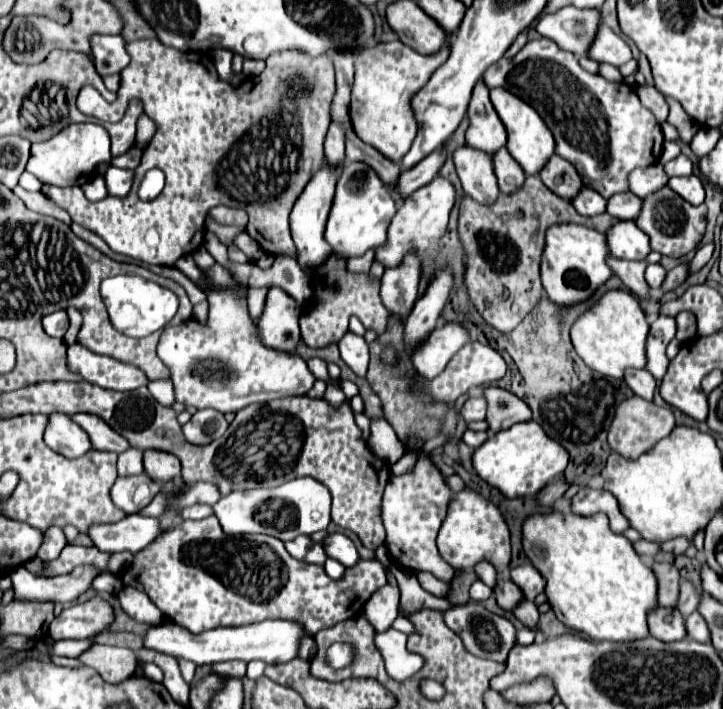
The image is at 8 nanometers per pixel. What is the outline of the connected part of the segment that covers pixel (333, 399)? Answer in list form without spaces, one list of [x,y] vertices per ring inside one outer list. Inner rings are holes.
[[[340,378],[333,379],[332,382],[326,384],[324,398],[326,398],[332,406],[336,406],[336,408],[346,400],[344,392],[340,389]]]

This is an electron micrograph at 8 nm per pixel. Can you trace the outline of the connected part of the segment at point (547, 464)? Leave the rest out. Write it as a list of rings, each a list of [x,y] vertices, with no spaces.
[[[534,420],[514,424],[508,430],[492,434],[476,452],[474,452],[474,468],[476,474],[488,482],[490,486],[498,488],[508,498],[518,496],[532,496],[542,490],[548,482],[552,482],[558,474],[564,472],[568,464],[568,452],[560,448]]]

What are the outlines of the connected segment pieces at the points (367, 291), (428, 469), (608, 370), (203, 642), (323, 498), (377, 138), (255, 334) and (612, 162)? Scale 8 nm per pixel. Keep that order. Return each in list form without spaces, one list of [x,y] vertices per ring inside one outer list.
[[[332,254],[320,268],[314,270],[316,276],[314,276],[314,288],[316,288],[316,300],[314,300],[314,306],[308,310],[306,316],[300,318],[300,330],[302,330],[302,340],[312,346],[312,348],[324,348],[328,346],[330,342],[338,342],[340,336],[344,336],[344,332],[348,332],[349,318],[354,316],[360,319],[360,322],[366,326],[366,328],[372,328],[376,330],[376,334],[382,334],[386,330],[386,322],[388,322],[388,310],[384,308],[382,300],[380,300],[380,294],[378,294],[378,288],[380,288],[380,282],[370,282],[368,274],[352,274],[348,272],[346,268],[346,258],[344,256],[336,256]]]
[[[408,438],[404,440],[404,448],[416,450],[418,460],[416,464],[400,476],[392,476],[384,490],[382,500],[382,520],[386,528],[386,548],[390,562],[400,566],[402,570],[416,574],[416,572],[430,572],[440,580],[452,580],[454,570],[448,566],[446,560],[438,554],[436,548],[436,536],[444,522],[444,516],[448,512],[448,504],[452,502],[454,494],[448,488],[442,472],[432,464],[430,456],[422,452],[424,442],[420,438]]]
[[[608,290],[590,310],[580,314],[570,330],[572,344],[576,354],[584,360],[584,364],[600,374],[622,378],[624,368],[644,368],[644,340],[648,336],[646,316],[636,300],[626,290]]]
[[[264,620],[258,624],[248,624],[238,628],[214,628],[202,634],[190,634],[188,630],[172,622],[164,622],[156,628],[150,628],[144,634],[144,646],[156,652],[186,658],[196,666],[208,666],[208,664],[228,662],[228,660],[242,660],[242,662],[264,660],[266,664],[278,664],[278,662],[290,662],[292,658],[296,658],[300,638],[304,638],[304,628],[286,620]]]
[[[296,478],[280,488],[260,488],[248,492],[232,492],[214,504],[214,516],[222,530],[230,536],[240,534],[270,534],[282,542],[296,536],[310,536],[326,530],[331,522],[331,494],[324,484],[312,478]]]
[[[400,40],[380,42],[358,52],[350,108],[356,136],[362,142],[374,146],[388,160],[400,164],[418,132],[416,120],[410,110],[410,100],[430,80],[434,70],[448,60],[448,54],[450,46],[444,46],[434,54],[418,54],[416,50],[404,46]]]
[[[212,264],[208,270],[202,270],[202,292],[206,294],[208,300],[208,320],[202,324],[196,318],[186,320],[180,326],[168,326],[164,328],[160,342],[158,342],[158,358],[164,362],[164,366],[170,370],[170,380],[174,384],[174,398],[176,402],[194,408],[194,410],[204,410],[204,408],[214,408],[222,414],[226,412],[238,412],[248,404],[254,402],[268,402],[276,398],[288,398],[288,396],[304,396],[312,384],[314,384],[314,374],[308,370],[306,360],[302,360],[300,354],[288,354],[280,352],[274,348],[266,348],[260,340],[260,330],[256,320],[250,318],[246,298],[238,296],[236,292],[244,290],[242,284],[238,284],[228,268],[222,268],[220,264]]]
[[[548,38],[530,40],[514,58],[502,58],[492,64],[492,68],[488,68],[488,72],[484,74],[484,82],[488,84],[488,88],[502,86],[518,98],[526,100],[526,104],[530,104],[550,128],[556,140],[556,154],[574,164],[582,178],[582,184],[596,190],[604,198],[610,198],[616,192],[626,192],[626,176],[634,168],[652,166],[660,158],[664,142],[660,124],[656,122],[654,114],[640,104],[636,92],[624,82],[608,82],[598,74],[588,74],[584,68],[580,68],[574,54],[560,50]]]

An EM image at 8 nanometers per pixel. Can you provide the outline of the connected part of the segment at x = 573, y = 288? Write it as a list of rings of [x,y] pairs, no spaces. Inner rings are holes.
[[[552,224],[546,230],[546,244],[540,262],[540,278],[548,298],[556,304],[568,306],[594,294],[596,288],[612,276],[612,270],[604,264],[606,254],[608,246],[604,234],[580,224]]]

